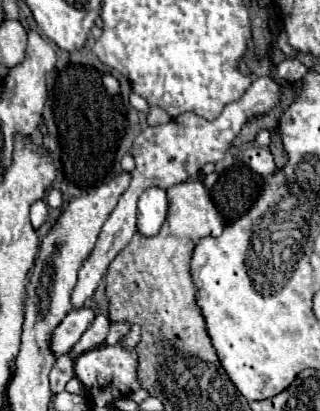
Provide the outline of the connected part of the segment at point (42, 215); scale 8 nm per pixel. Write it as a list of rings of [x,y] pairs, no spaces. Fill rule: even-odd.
[[[38,200],[38,202],[34,202],[32,208],[30,208],[30,222],[32,222],[32,226],[38,230],[44,220],[46,220],[46,204],[44,204],[42,200]]]

